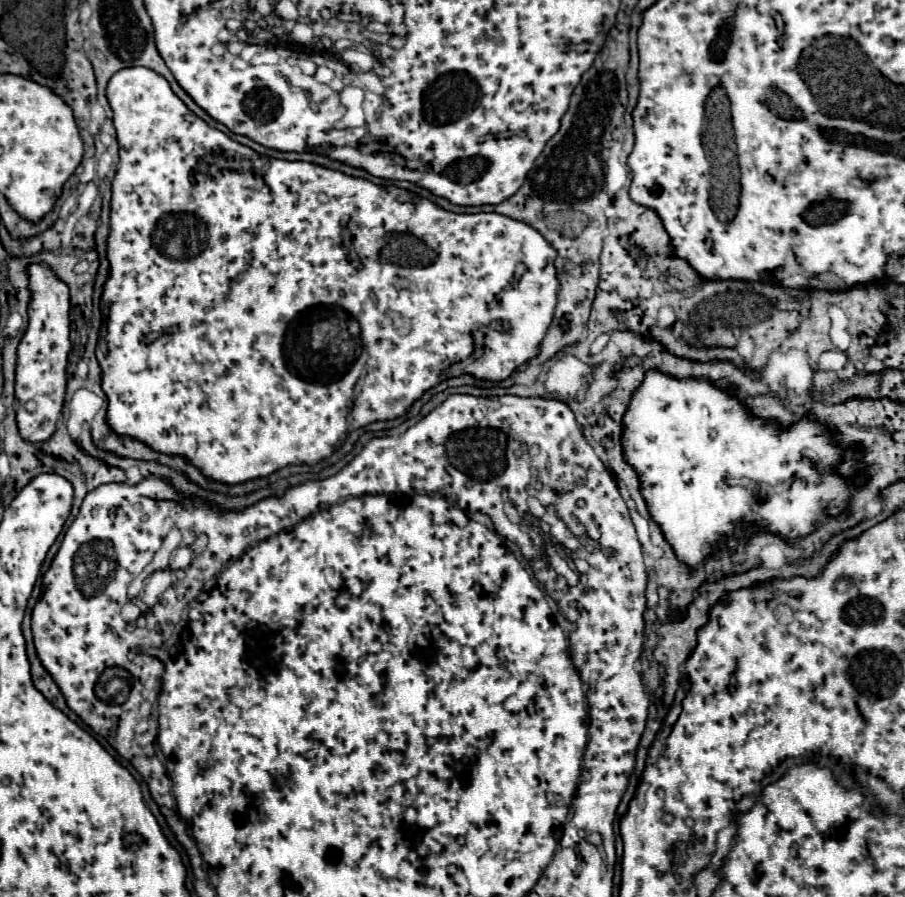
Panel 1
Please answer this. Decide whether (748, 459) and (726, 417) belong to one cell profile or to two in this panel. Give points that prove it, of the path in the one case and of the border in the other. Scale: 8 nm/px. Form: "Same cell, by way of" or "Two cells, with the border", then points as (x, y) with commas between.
Same cell, by way of (741, 438)

